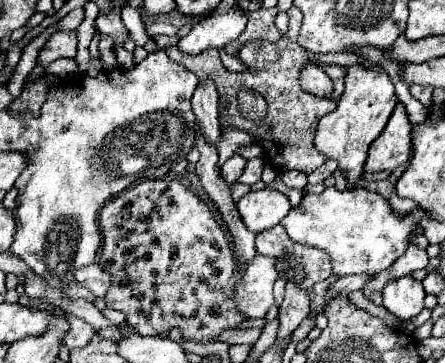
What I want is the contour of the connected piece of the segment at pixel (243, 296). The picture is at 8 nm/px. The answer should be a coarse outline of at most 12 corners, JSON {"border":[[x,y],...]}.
{"border":[[256,254],[234,286],[238,312],[264,318],[274,304],[274,258]]}

